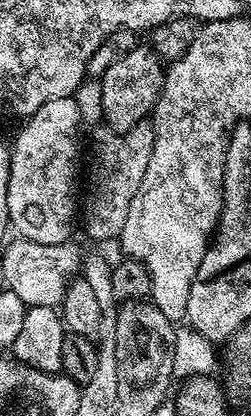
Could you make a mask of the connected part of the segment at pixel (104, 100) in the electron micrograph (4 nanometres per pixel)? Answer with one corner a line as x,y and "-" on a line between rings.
139,43
129,55
124,55
107,67
99,78
99,101
112,132
123,133
146,120
153,112
163,90
165,67
150,44

